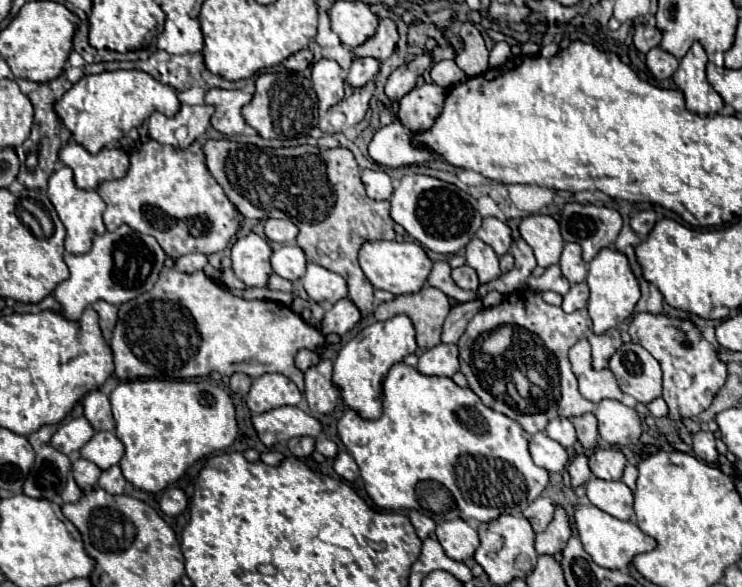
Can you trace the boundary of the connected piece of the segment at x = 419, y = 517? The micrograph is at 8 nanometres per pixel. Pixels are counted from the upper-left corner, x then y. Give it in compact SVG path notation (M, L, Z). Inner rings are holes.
M410 512L410 520L412 520L412 526L416 528L416 534L420 540L434 534L434 522L428 516L424 516L420 512Z

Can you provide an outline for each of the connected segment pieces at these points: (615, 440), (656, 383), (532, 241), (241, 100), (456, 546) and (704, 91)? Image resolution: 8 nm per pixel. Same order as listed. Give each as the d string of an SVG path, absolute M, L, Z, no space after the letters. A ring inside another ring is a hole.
M602 400L596 410L598 434L612 446L638 444L642 426L636 410L624 406L618 400Z
M634 342L622 344L622 346L614 352L614 356L610 358L610 366L608 366L608 368L610 368L610 372L616 376L620 390L622 390L624 394L634 396L638 402L648 404L648 402L652 402L654 398L662 396L662 370L660 370L660 364L656 362L656 358L654 358L648 350L640 348L638 344L634 344Z
M526 216L520 222L520 234L532 246L538 266L548 268L558 264L564 240L560 236L558 222L550 216Z
M212 88L206 92L206 104L214 106L216 112L212 116L212 128L226 134L226 136L238 136L244 132L246 122L240 114L242 106L250 102L250 94L242 90L222 90Z
M464 520L440 522L436 526L436 538L442 544L446 556L456 562L466 562L468 558L472 558L474 550L480 544L476 538L476 530Z
M694 42L688 54L680 60L676 74L672 76L674 84L686 98L686 108L700 116L716 114L724 106L720 94L706 80L706 64L708 58L704 48Z

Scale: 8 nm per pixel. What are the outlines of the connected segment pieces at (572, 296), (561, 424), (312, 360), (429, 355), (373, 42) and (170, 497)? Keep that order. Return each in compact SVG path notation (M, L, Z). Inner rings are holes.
M582 282L582 284L574 284L570 290L568 290L568 294L564 294L562 298L562 310L564 312L574 312L574 310L578 310L578 308L586 308L586 304L588 304L588 296L590 296L590 290L588 290L588 284L586 282Z
M554 418L546 426L546 434L560 442L564 448L572 448L576 444L576 430L568 418Z
M300 350L298 354L296 354L296 366L302 370L302 372L306 372L308 368L312 368L312 366L316 366L320 362L320 356L316 354L316 352L312 352L312 350Z
M438 344L422 352L416 366L424 376L454 376L458 368L458 348L454 344Z
M380 20L380 26L378 26L378 32L366 40L366 44L358 46L352 50L352 54L356 58L366 58L366 56L372 56L376 58L378 62L384 62L396 48L396 42L398 42L398 32L396 32L396 24L392 20Z
M168 488L160 498L160 510L166 516L178 516L186 508L186 504L188 504L186 494L180 488Z

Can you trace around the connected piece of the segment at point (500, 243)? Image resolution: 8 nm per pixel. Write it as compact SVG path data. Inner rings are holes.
M492 216L484 218L480 230L476 232L476 238L486 242L498 256L508 254L508 250L512 246L512 232L510 232L508 224L498 218L492 218Z

